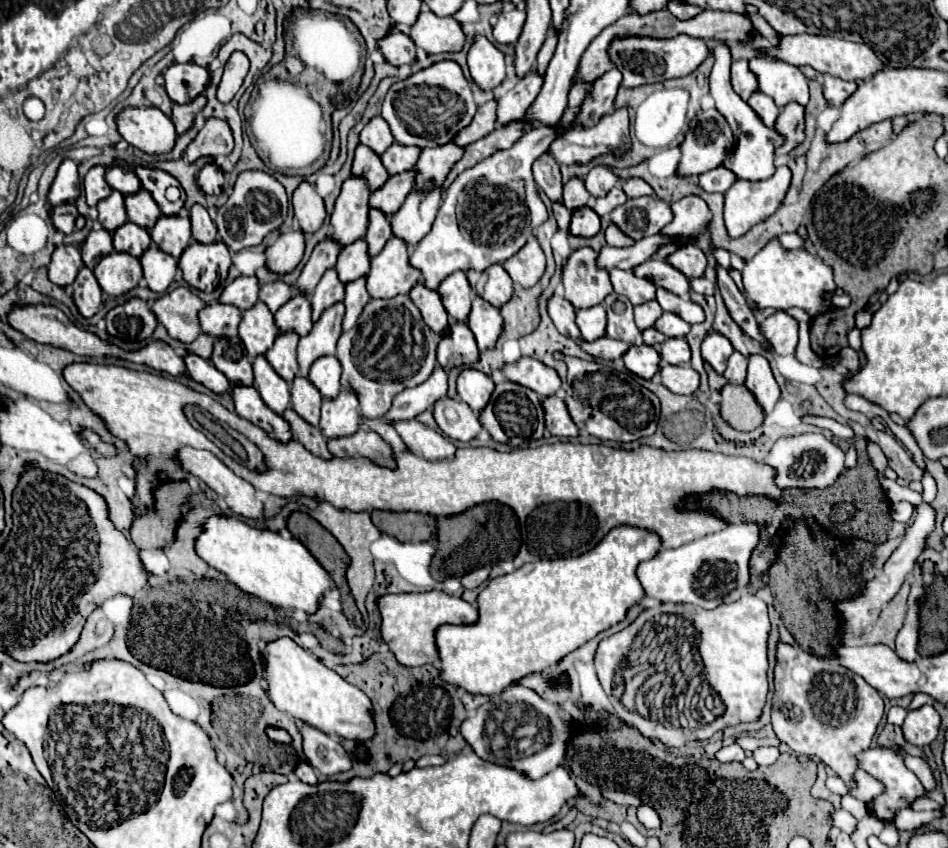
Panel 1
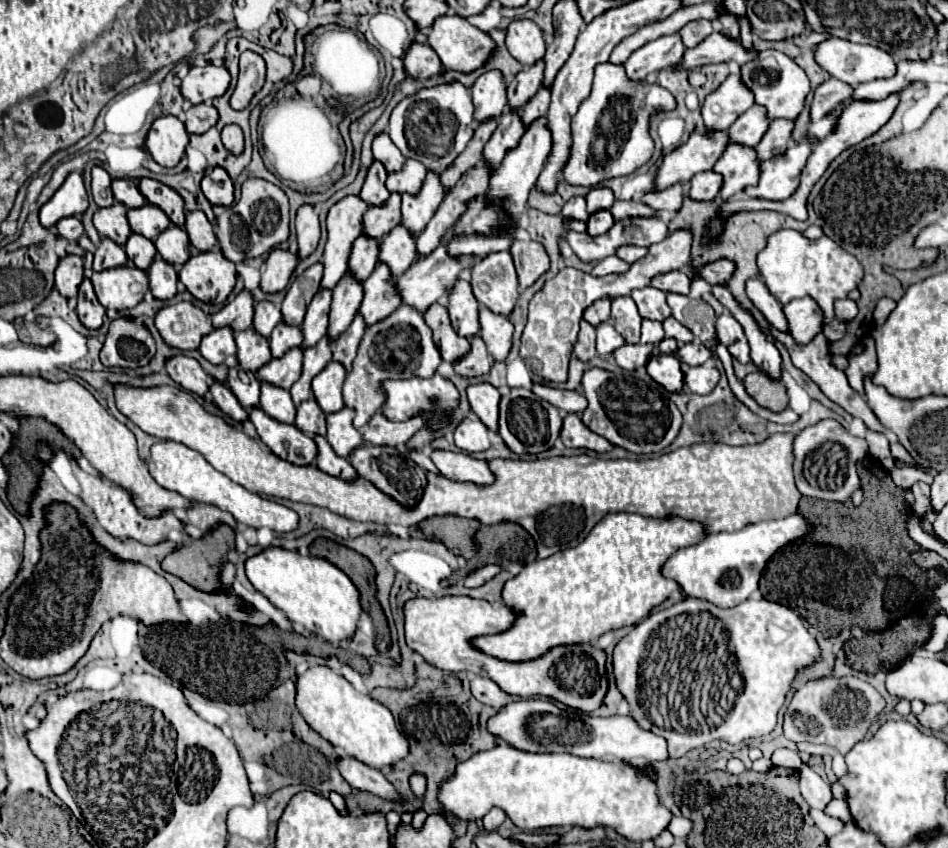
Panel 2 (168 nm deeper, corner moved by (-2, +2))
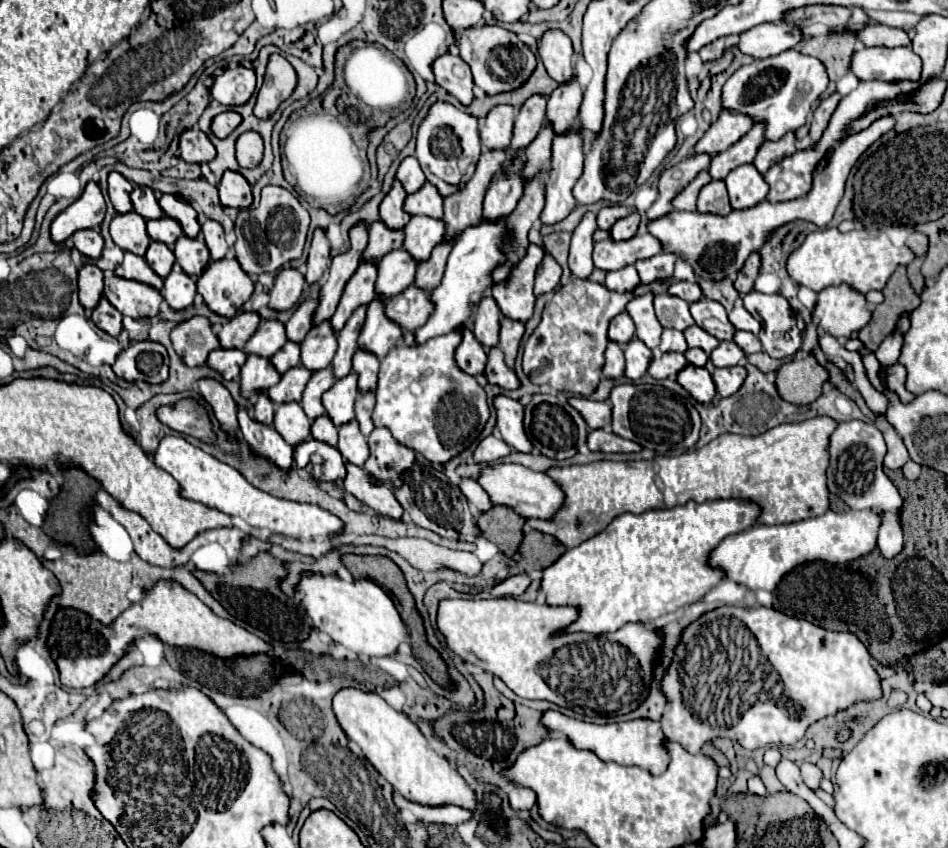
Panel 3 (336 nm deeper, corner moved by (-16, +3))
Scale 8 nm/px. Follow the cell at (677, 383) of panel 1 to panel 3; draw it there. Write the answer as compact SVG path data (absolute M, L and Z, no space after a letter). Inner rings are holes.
M736 364L730 368L714 368L712 378L716 384L716 392L722 398L732 396L742 386L742 382L746 378L746 368L744 368L744 364Z

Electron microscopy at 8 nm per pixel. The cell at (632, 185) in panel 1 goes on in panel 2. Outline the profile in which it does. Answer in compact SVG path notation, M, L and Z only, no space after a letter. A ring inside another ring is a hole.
M676 183L664 191L650 191L644 195L644 203L656 211L670 211L670 213L676 213L680 207L682 207L682 199L684 199L684 193L682 193L682 183Z

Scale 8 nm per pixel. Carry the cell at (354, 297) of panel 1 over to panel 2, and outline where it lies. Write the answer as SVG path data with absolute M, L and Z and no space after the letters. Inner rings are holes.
M358 313L354 317L354 321L350 323L350 327L346 329L346 333L332 347L332 359L338 361L340 365L344 365L346 371L352 369L352 361L356 357L356 351L358 351L360 339L362 339L362 333L364 333L364 321L362 321L362 315Z

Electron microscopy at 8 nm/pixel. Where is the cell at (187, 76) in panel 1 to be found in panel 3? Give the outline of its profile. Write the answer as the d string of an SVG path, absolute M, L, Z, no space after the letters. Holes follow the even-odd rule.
M236 66L224 70L220 76L214 78L210 94L224 106L240 106L254 94L254 88L256 88L254 70Z

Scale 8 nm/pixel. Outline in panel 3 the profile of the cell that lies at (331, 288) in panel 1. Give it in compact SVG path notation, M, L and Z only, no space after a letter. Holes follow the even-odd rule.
M330 320L316 324L316 328L312 328L300 344L300 348L302 348L300 364L304 364L312 372L326 368L334 358L336 344L338 344L338 336L336 336Z

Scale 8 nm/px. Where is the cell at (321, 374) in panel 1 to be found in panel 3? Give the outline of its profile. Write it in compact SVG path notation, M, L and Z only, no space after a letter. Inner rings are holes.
M350 372L348 376L336 380L330 390L324 392L322 402L326 408L326 414L330 420L340 426L348 420L354 420L354 400L358 396L358 386L356 386L356 372Z

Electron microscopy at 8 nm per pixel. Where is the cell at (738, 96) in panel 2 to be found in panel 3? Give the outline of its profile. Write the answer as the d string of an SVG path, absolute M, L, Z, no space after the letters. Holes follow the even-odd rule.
M722 110L720 118L708 128L708 132L702 136L702 140L694 146L694 154L720 154L726 148L730 148L734 142L738 142L748 130L752 128L752 118L748 114Z

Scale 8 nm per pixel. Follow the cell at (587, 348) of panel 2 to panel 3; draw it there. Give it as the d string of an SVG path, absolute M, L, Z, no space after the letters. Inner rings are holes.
M610 340L608 346L606 346L606 352L604 352L604 358L606 358L606 362L604 362L602 374L606 378L620 378L620 376L624 376L624 354L622 354L620 344Z

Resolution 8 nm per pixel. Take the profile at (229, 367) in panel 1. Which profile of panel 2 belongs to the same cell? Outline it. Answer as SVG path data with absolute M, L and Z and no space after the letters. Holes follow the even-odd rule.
M238 365L230 369L228 373L228 389L238 397L240 405L244 409L254 409L258 405L258 395L260 395L260 383L254 373L240 369Z

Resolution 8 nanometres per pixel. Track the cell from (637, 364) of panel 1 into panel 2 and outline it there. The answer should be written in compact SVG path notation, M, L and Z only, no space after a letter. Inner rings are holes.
M656 355L648 361L646 365L648 375L660 383L666 391L682 391L684 387L684 377L682 377L682 365L676 355Z

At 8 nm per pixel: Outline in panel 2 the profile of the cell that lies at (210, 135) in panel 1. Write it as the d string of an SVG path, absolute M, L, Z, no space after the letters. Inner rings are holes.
M226 125L222 129L222 143L232 155L240 155L244 149L244 135L238 125Z

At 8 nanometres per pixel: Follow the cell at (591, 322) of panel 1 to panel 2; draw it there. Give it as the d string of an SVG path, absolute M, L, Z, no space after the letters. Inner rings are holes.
M602 323L600 327L596 327L596 335L598 335L598 339L596 339L598 355L602 359L606 359L606 361L612 359L612 355L614 355L616 349L620 349L622 345L626 345L624 337L610 323Z

